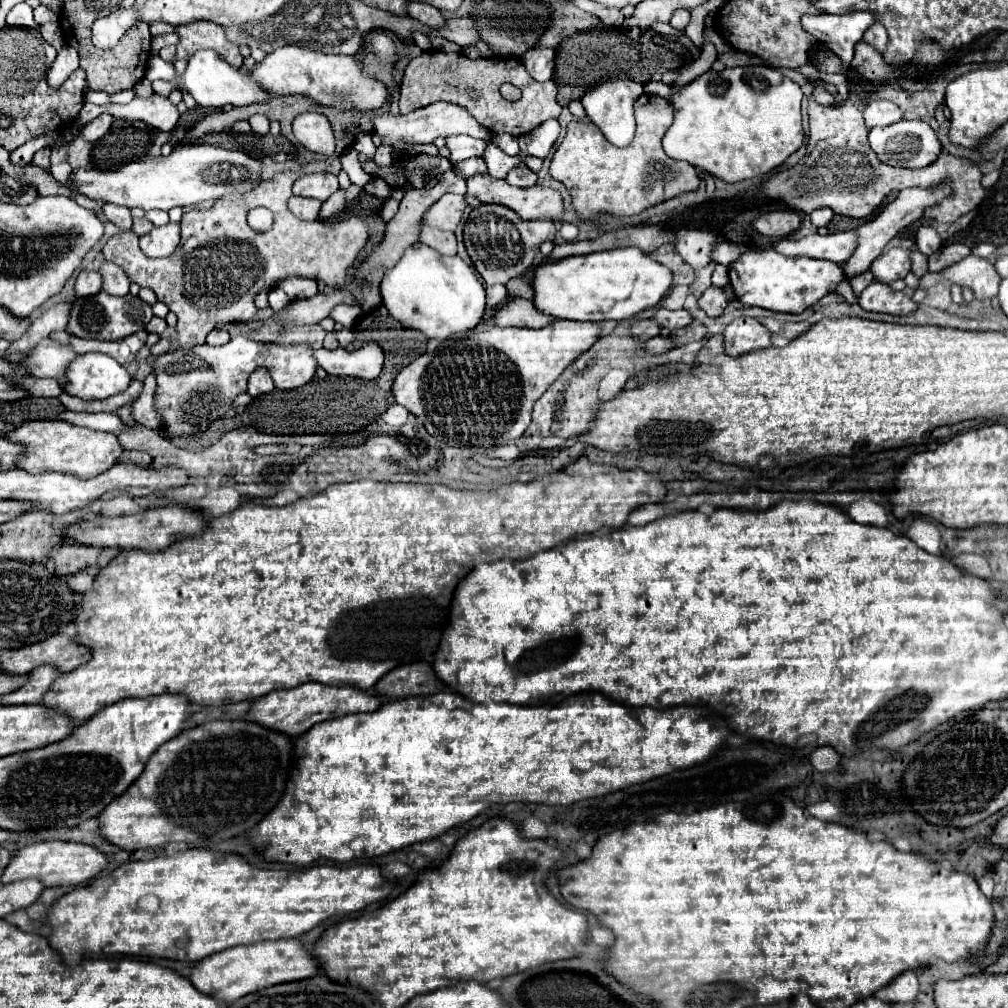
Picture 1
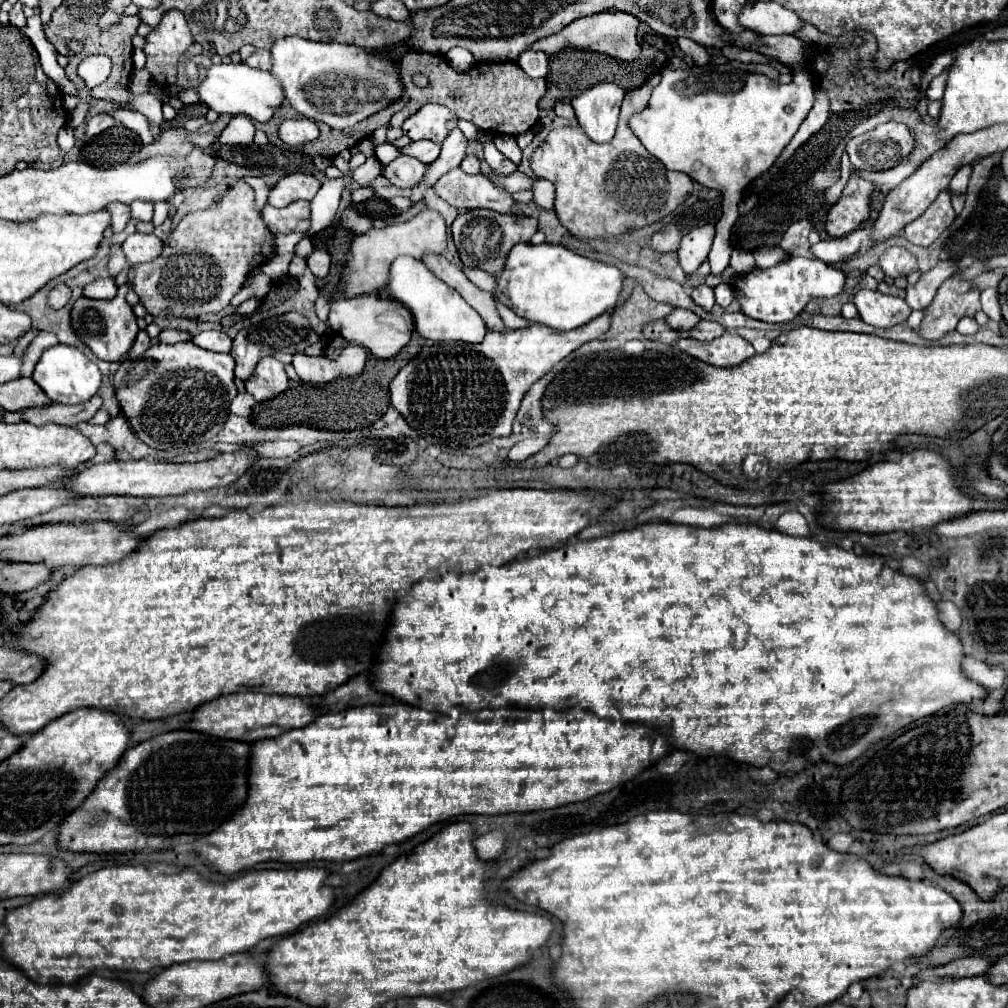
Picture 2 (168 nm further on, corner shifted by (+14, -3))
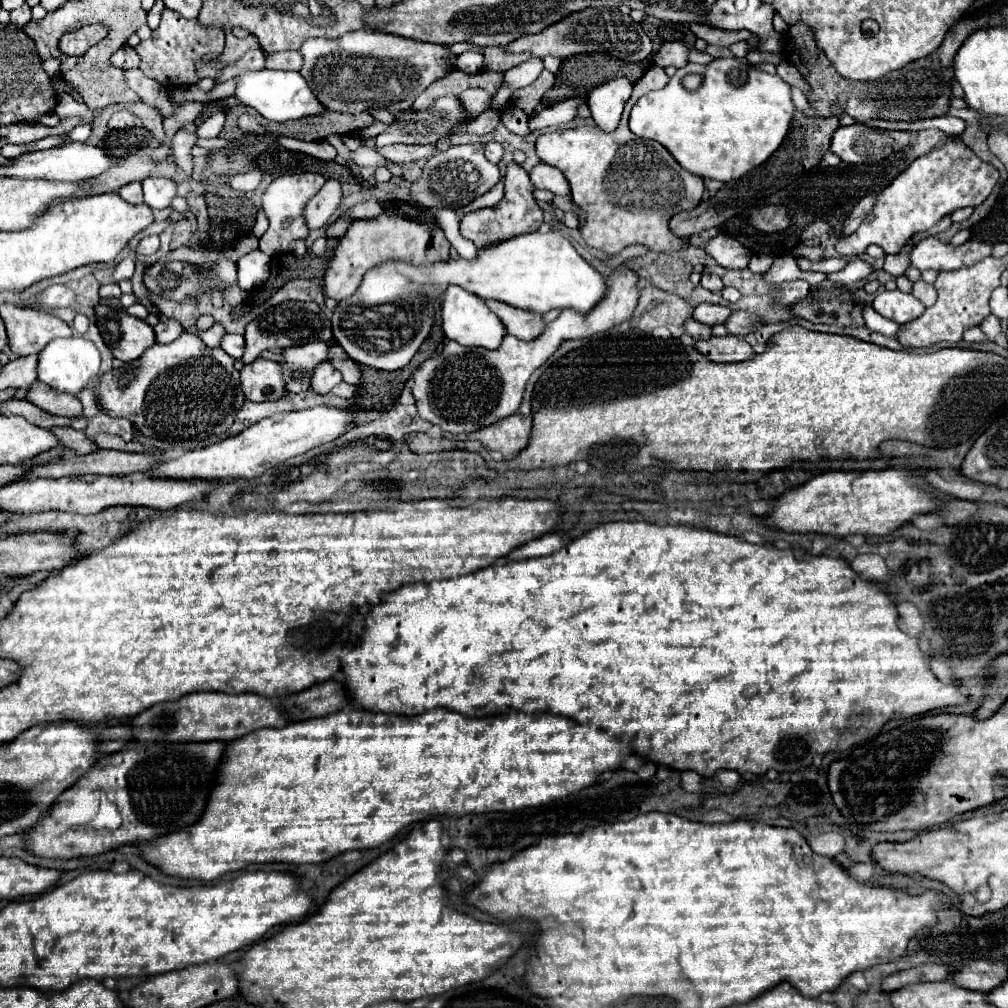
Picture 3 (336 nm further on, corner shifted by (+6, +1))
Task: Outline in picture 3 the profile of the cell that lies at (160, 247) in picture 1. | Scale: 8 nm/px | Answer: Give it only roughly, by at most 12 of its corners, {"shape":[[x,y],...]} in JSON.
{"shape":[[158,236],[138,242],[136,254],[150,256],[160,246]]}

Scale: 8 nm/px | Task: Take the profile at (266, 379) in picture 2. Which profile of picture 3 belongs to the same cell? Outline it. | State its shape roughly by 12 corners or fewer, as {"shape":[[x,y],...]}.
{"shape":[[196,334],[102,374],[98,404],[176,450],[218,442],[280,364]]}

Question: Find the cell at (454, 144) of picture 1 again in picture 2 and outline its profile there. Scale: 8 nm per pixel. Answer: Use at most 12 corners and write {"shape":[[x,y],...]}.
{"shape":[[432,140],[412,142],[402,154],[432,164],[440,156],[442,144]]}

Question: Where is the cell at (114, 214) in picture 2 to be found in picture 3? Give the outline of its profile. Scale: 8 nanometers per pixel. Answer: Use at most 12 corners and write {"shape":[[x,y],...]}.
{"shape":[[138,180],[118,190],[126,202],[142,202],[142,184]]}

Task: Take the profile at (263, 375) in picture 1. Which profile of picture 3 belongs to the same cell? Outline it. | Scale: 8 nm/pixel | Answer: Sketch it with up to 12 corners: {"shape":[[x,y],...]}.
{"shape":[[286,300],[246,326],[242,362],[332,340],[316,302]]}

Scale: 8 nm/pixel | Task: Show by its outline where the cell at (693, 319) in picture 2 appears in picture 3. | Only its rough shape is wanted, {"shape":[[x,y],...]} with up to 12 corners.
{"shape":[[700,304],[694,318],[708,326],[724,324],[732,310],[716,304]]}

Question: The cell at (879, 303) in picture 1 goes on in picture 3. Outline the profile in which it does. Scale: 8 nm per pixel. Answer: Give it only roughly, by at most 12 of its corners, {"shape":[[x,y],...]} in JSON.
{"shape":[[900,290],[882,292],[872,308],[888,320],[906,324],[924,304]]}

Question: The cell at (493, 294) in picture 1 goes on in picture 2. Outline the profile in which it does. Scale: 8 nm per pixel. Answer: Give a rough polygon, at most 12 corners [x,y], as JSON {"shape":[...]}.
{"shape":[[494,296],[506,328],[524,328],[530,322],[516,316],[504,302]]}

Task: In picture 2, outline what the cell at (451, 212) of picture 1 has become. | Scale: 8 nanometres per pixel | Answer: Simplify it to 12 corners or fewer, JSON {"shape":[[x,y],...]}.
{"shape":[[432,208],[352,240],[344,296],[382,290],[396,256],[446,250]]}

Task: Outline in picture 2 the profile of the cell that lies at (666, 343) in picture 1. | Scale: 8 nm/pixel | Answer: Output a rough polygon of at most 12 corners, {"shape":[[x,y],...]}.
{"shape":[[734,330],[710,342],[680,338],[674,346],[712,366],[736,366],[754,348]]}

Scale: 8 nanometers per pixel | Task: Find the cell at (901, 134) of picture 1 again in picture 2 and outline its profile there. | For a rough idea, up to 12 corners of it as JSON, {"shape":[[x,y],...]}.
{"shape":[[886,122],[854,136],[856,170],[884,172],[910,156],[914,136]]}

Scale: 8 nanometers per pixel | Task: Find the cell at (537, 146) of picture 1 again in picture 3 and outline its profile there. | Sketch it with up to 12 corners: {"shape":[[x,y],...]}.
{"shape":[[516,162],[504,198],[466,214],[460,234],[476,248],[536,232],[542,208]]}

